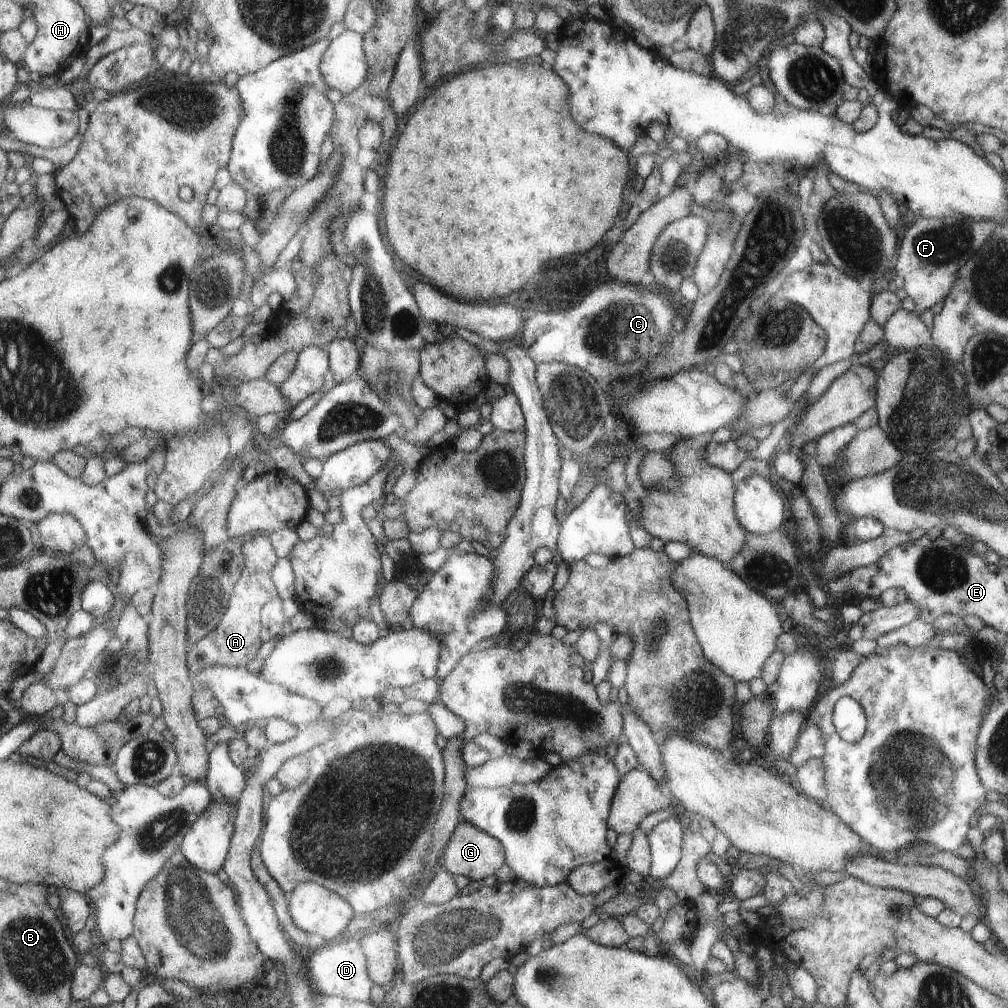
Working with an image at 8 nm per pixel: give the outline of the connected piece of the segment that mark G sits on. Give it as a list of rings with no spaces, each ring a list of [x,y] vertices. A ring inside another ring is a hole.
[[[462,822],[454,830],[442,856],[441,869],[470,880],[479,880],[497,872],[503,864],[501,843],[471,822]]]

